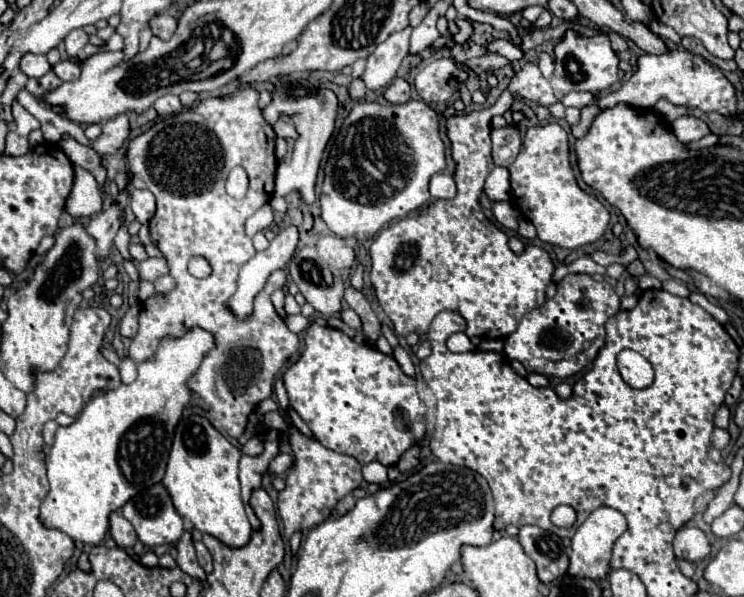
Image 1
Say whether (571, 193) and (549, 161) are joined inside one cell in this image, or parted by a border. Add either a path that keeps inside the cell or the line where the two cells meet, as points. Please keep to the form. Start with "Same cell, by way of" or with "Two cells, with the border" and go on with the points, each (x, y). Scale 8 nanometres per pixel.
Same cell, by way of (556, 186)

